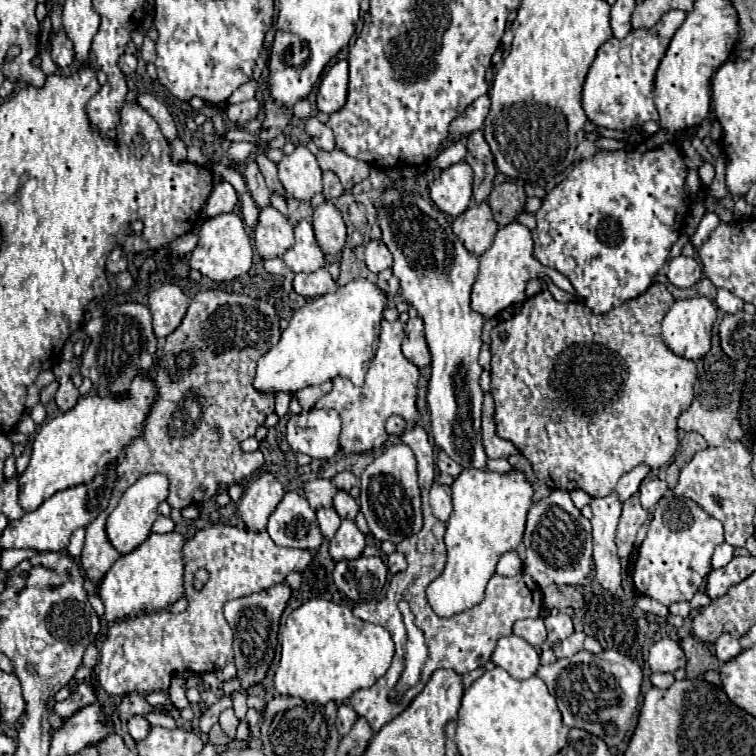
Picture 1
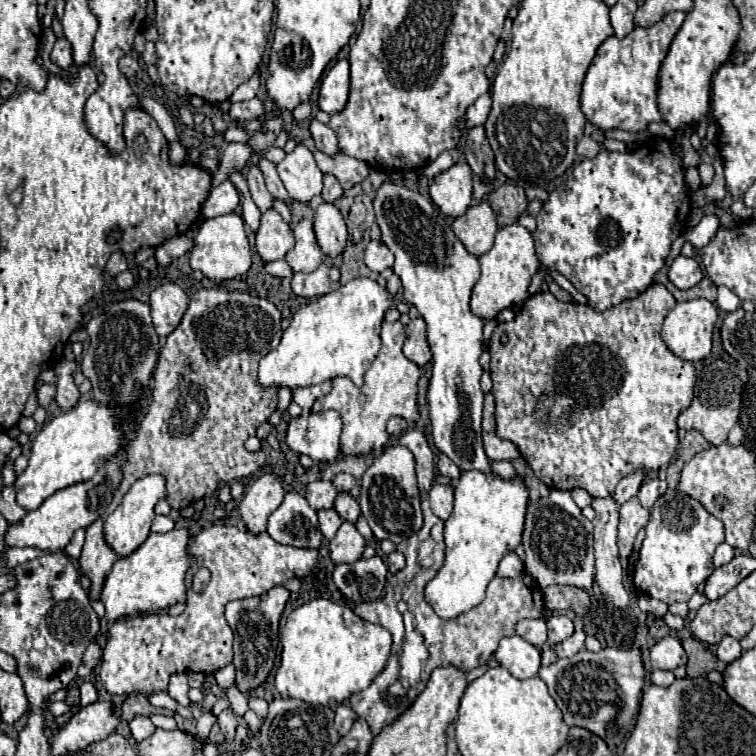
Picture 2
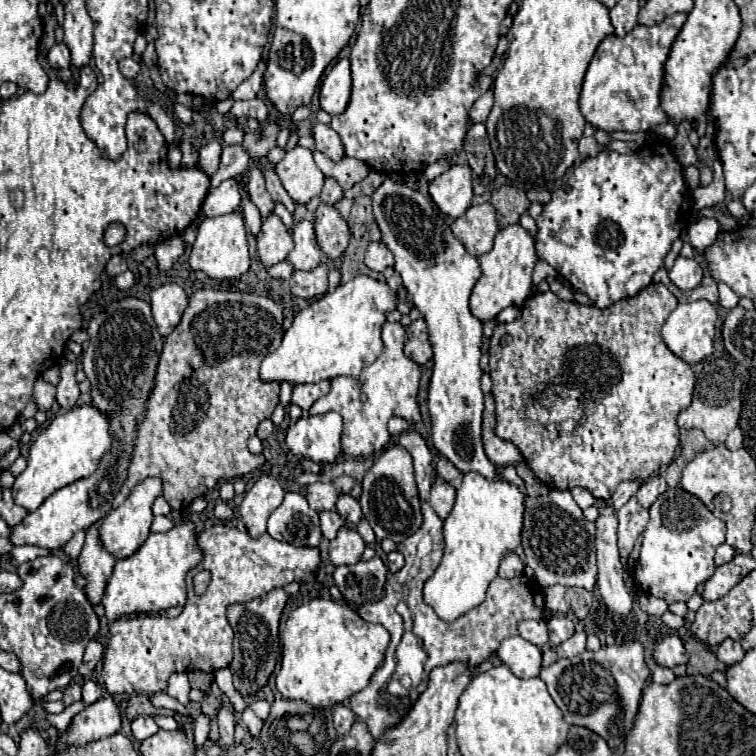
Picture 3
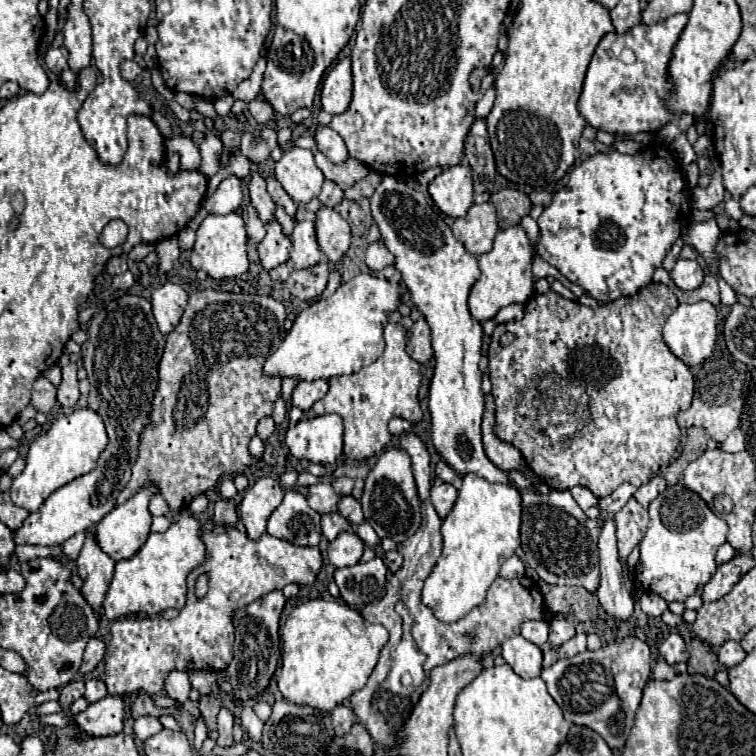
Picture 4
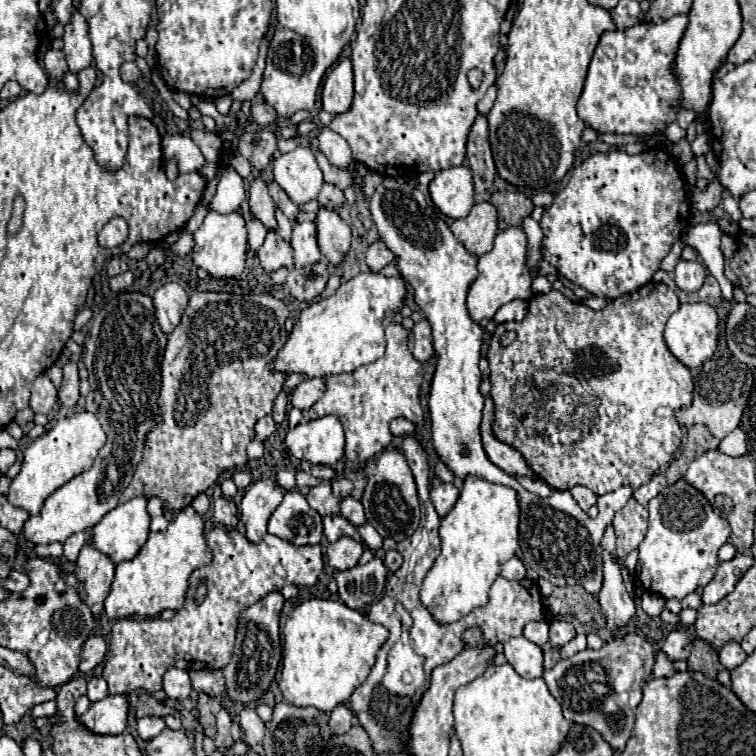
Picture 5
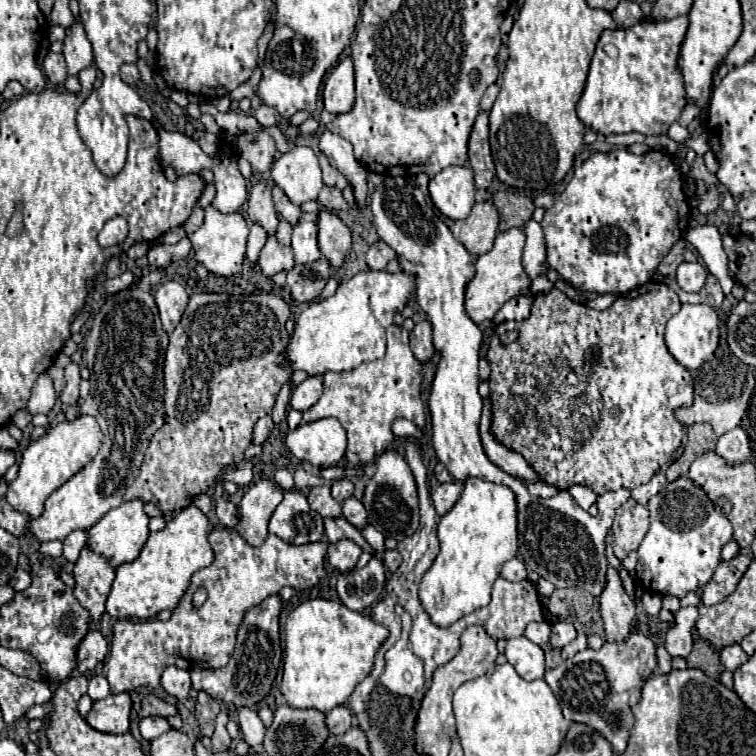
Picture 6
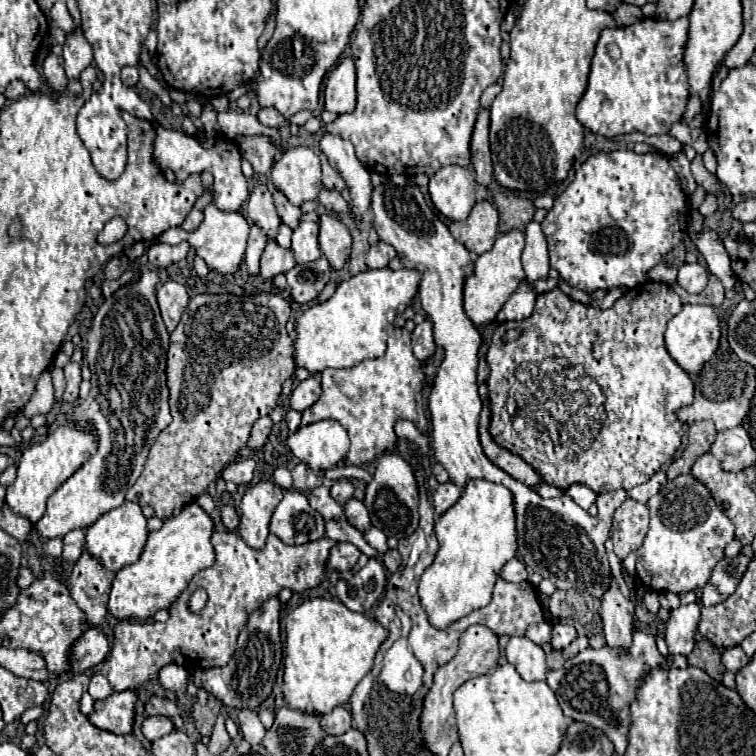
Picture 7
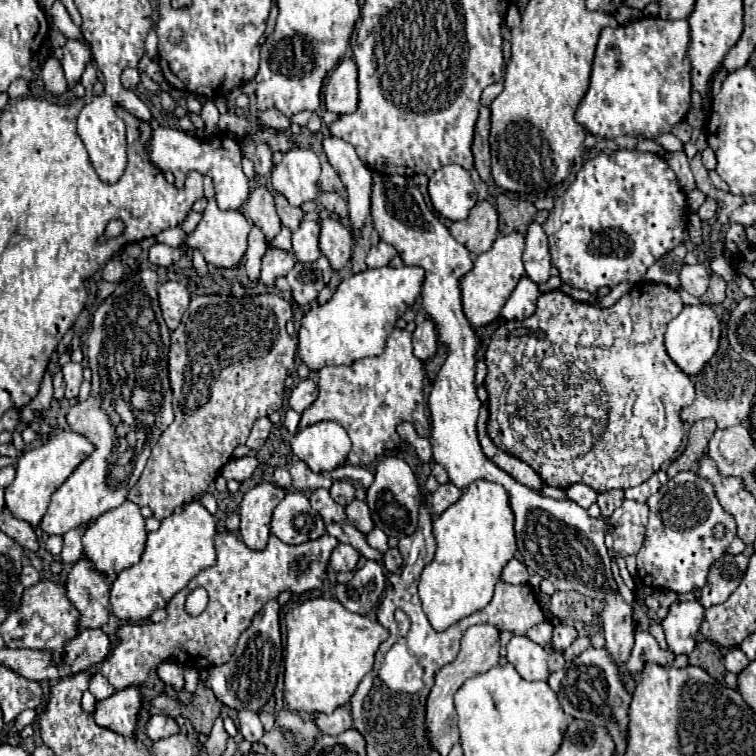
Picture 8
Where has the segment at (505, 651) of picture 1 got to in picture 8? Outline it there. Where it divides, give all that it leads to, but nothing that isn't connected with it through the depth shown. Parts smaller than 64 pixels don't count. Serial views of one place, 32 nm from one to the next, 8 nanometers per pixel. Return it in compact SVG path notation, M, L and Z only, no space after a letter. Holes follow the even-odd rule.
M514 636L506 646L508 662L514 664L524 680L546 680L550 676L546 666L546 650L528 636Z

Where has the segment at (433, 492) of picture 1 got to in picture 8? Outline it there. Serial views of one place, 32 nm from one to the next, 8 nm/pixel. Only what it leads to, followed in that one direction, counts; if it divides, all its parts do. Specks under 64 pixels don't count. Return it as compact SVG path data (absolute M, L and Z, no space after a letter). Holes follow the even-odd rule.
M452 482L442 484L434 494L432 494L432 514L440 516L448 506L452 506L458 498L462 496L462 490L456 488Z

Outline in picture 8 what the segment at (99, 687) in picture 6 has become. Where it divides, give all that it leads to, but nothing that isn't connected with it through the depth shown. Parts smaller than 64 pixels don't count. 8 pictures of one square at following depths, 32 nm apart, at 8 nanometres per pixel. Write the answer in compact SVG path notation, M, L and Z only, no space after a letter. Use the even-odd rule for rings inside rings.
M100 673L91 677L88 689L97 700L104 700L115 692L114 687Z

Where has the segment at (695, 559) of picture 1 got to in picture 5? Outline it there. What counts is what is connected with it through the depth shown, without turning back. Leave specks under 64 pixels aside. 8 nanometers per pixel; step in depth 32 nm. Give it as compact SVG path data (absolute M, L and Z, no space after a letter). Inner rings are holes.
M684 478L676 484L668 484L648 504L650 526L638 548L636 574L646 590L664 598L682 600L696 588L704 588L718 566L718 550L730 538L730 524L714 512L704 500L702 492L696 492Z

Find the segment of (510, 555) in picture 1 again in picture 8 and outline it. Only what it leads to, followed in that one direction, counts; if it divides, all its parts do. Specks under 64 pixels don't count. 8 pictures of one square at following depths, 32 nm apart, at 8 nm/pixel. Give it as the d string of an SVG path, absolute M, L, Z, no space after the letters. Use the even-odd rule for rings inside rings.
M512 558L512 560L504 566L504 570L502 570L502 580L508 582L508 584L524 584L524 582L528 582L526 566L524 566L520 560Z

